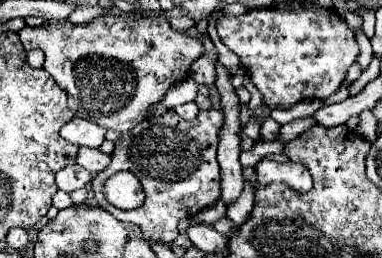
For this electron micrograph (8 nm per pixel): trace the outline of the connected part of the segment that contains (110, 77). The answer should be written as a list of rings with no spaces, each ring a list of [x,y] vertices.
[[[99,17],[85,25],[73,25],[69,21],[47,21],[39,27],[23,27],[19,37],[27,51],[41,49],[45,53],[43,69],[69,95],[69,109],[77,117],[89,119],[103,129],[113,129],[119,133],[127,133],[137,123],[145,121],[149,117],[149,105],[157,103],[173,83],[183,81],[191,71],[191,63],[205,53],[201,39],[175,31],[163,17]]]

